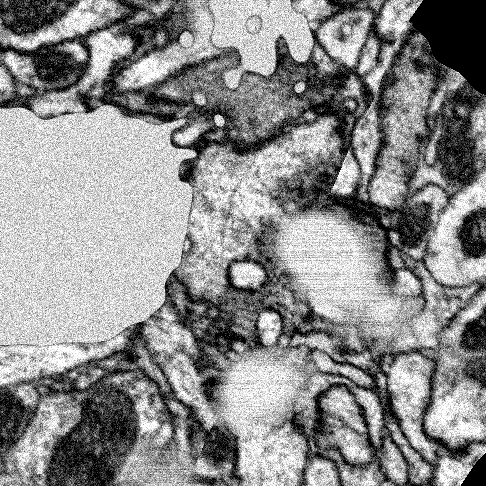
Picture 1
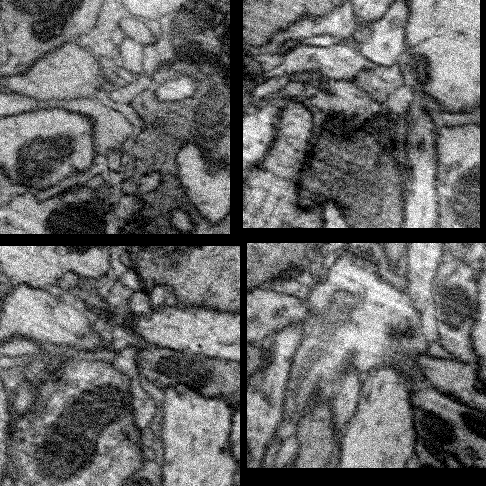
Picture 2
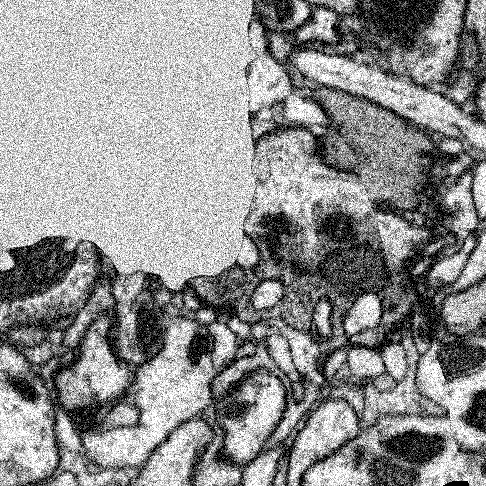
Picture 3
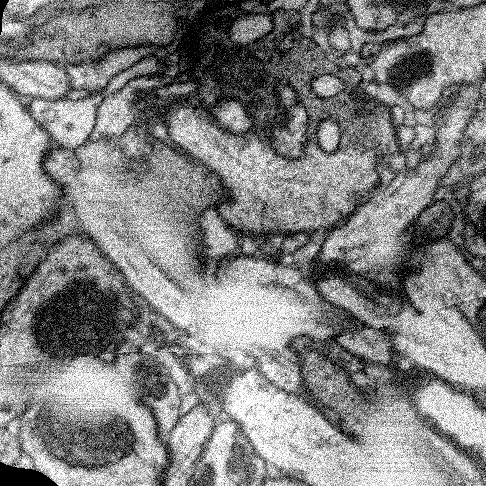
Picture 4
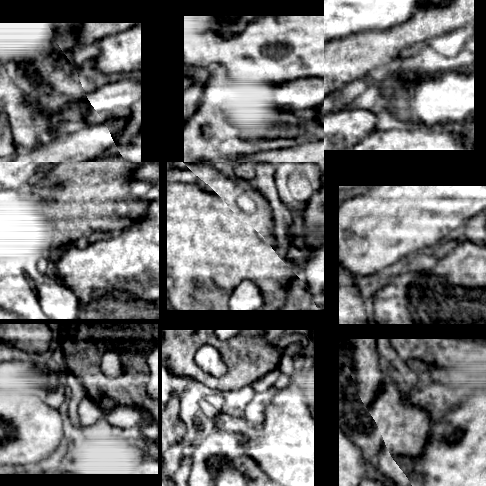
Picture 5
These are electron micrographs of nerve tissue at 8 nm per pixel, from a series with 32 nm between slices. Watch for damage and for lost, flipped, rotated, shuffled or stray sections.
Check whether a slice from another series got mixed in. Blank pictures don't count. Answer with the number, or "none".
none

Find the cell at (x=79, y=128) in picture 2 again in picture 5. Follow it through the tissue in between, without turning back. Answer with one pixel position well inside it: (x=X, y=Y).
(x=230, y=485)

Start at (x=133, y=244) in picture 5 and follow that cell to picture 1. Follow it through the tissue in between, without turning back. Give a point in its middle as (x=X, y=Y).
(x=287, y=205)

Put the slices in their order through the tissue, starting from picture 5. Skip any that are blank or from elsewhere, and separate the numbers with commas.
5, 1, 3, 4, 2

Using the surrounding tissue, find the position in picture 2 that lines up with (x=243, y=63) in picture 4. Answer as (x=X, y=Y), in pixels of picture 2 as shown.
(x=202, y=110)

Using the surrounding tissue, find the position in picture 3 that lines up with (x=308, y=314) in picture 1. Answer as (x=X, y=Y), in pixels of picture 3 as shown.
(x=305, y=312)

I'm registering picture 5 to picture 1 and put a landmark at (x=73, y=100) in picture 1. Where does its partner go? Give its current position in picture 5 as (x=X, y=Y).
(x=238, y=53)

